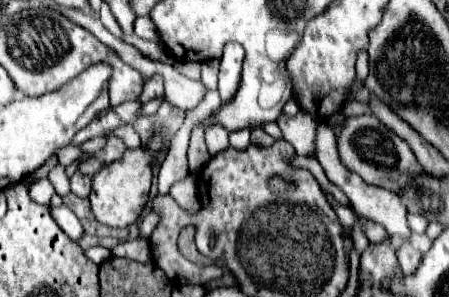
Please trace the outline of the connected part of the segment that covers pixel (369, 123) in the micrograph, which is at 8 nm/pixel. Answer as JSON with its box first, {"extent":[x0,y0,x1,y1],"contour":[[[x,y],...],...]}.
{"extent":[337,114,423,192],"contour":[[[371,114],[351,116],[345,120],[341,134],[337,136],[337,150],[339,160],[351,172],[359,174],[367,184],[375,184],[391,192],[399,192],[415,172],[423,170],[413,156],[409,144],[401,140],[391,128],[385,128],[385,124],[381,124],[381,120]]]}

